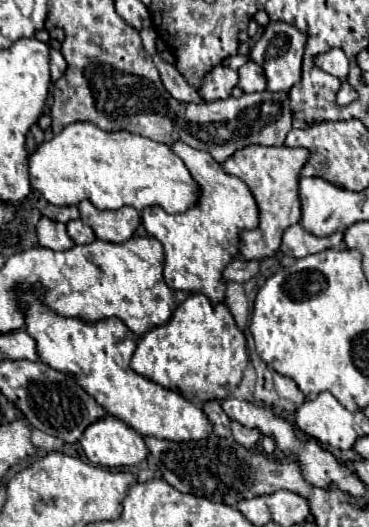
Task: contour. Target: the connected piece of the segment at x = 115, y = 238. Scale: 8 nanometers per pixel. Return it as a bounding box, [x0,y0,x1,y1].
[78,201,140,243]

